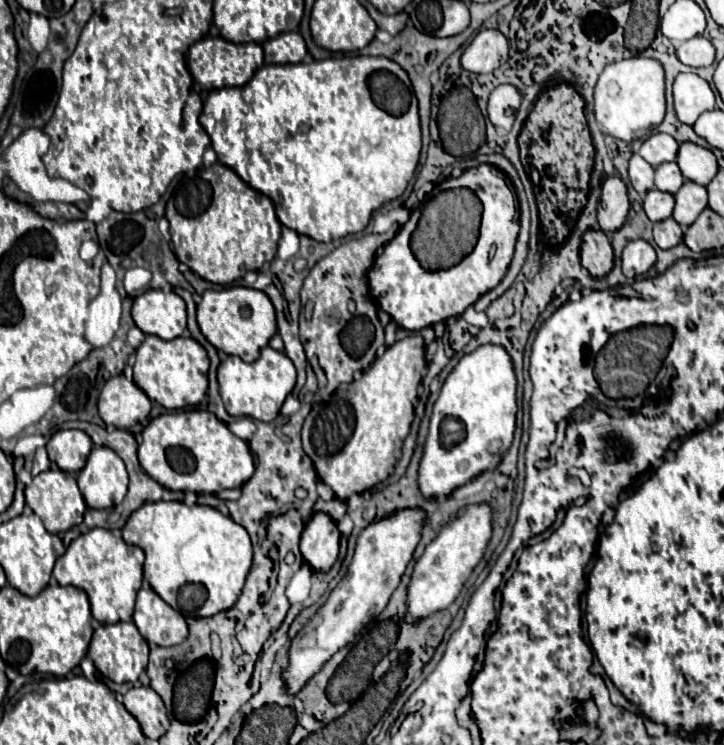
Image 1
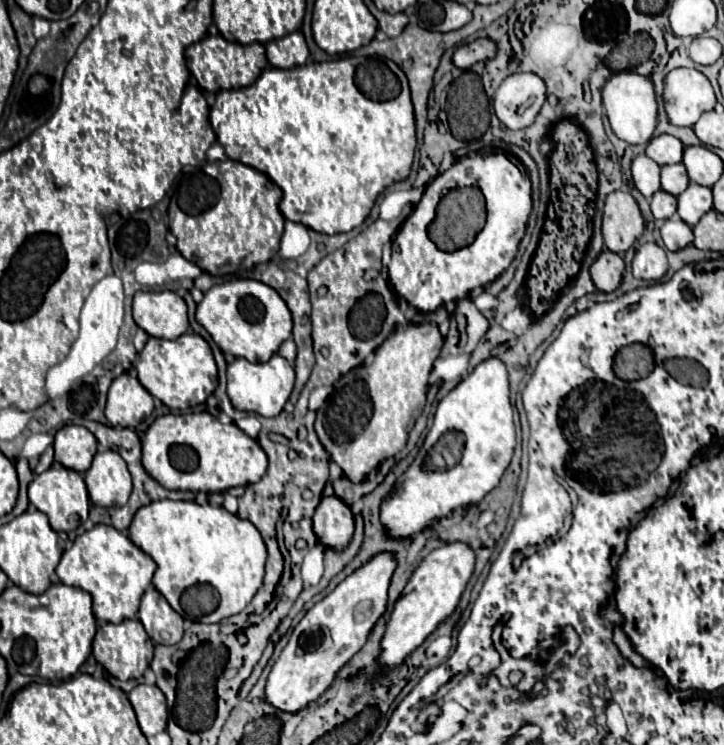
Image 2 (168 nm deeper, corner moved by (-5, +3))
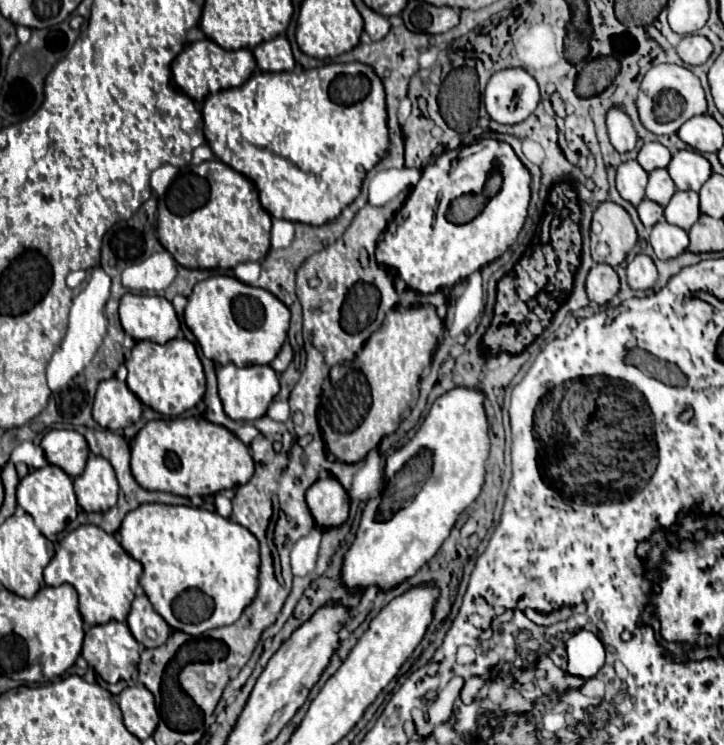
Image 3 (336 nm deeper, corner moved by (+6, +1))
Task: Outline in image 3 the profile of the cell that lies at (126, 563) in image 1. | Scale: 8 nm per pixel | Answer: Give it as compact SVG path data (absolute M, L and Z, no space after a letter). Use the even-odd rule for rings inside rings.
M80 525L68 533L60 541L56 555L43 572L46 585L70 583L78 591L80 615L90 627L108 623L112 619L126 621L140 575L142 565L122 549L115 537L96 525Z

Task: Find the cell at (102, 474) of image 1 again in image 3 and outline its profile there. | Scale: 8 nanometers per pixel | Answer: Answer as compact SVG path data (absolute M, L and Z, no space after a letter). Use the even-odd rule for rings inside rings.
M90 455L84 473L74 479L74 493L84 511L108 511L114 507L118 483L112 465L98 455Z

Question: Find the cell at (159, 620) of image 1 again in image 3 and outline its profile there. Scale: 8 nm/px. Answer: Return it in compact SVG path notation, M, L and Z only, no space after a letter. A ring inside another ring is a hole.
M138 593L136 599L132 601L132 611L130 611L126 622L132 635L136 637L136 641L142 643L144 647L160 647L166 643L166 639L170 635L168 623L152 609L152 605L144 593ZM148 629L156 631L156 639L150 639L146 635Z

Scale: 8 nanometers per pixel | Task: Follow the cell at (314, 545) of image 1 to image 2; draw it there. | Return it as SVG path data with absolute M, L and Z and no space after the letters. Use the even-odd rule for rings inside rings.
M323 497L313 515L313 531L323 547L343 551L353 535L351 509L333 497Z

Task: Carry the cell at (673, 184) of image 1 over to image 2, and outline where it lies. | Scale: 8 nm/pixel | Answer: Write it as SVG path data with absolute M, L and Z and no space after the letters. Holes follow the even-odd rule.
M675 163L675 165L663 165L661 167L661 189L671 193L671 195L679 195L687 189L689 185L689 175L683 163Z

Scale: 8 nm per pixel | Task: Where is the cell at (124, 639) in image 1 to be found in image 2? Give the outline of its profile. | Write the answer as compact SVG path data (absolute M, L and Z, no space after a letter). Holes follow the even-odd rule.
M125 619L117 625L103 623L93 639L93 657L107 669L107 673L121 681L141 679L153 658L153 642L147 637L139 619Z

